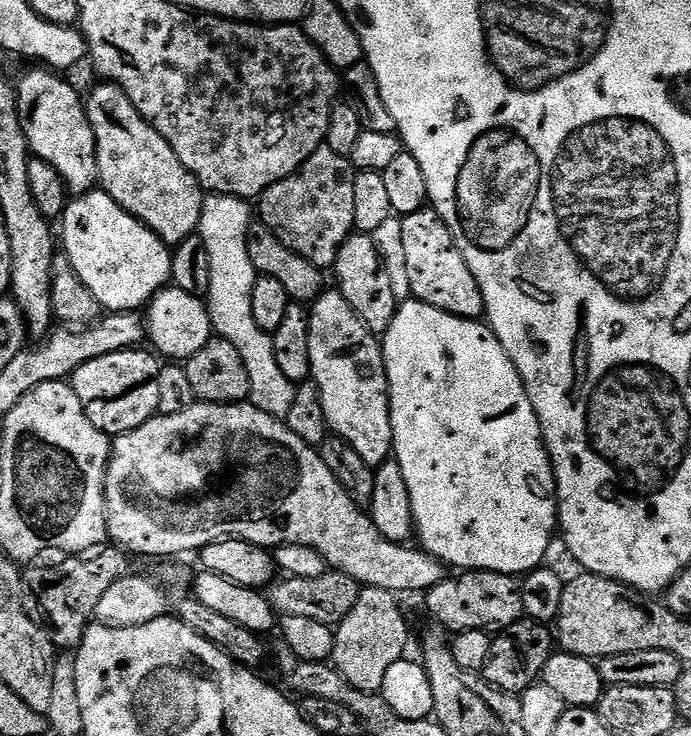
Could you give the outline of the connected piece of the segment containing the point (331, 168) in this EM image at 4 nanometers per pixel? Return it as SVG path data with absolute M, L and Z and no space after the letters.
M321 146L306 158L300 171L274 182L258 198L259 223L269 228L294 254L306 258L315 268L328 270L335 265L342 246L353 235L354 178L352 161Z

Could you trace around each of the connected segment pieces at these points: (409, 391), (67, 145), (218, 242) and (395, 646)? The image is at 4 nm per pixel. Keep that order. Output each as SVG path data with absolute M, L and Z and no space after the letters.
M409 298L399 305L396 309L396 317L394 322L388 327L388 331L383 333L382 347L384 350L384 369L388 375L388 401L390 402L390 422L392 423L392 450L394 458L402 466L402 478L406 482L406 490L410 494L410 506L412 507L412 522L414 525L414 536L418 541L419 547L425 552L430 553L434 558L438 558L445 566L456 567L456 570L475 570L478 572L501 572L507 576L519 577L521 574L533 572L535 568L541 567L545 563L544 555L548 552L548 547L552 544L552 531L555 533L558 528L558 501L556 499L556 475L552 469L552 460L548 456L548 448L544 445L544 435L540 429L538 422L538 414L534 414L534 406L530 402L530 398L526 394L526 386L522 382L522 378L518 374L518 370L514 366L514 362L510 362L510 358L506 354L506 350L502 346L502 342L498 342L498 338L493 334L492 329L487 323L480 320L467 320L461 316L455 316L449 312L438 310L429 304L423 304L422 301Z
M36 66L16 84L16 101L28 151L42 162L50 162L62 174L73 197L84 196L97 187L100 171L96 161L96 135L88 120L82 92L63 75L47 66Z
M205 195L198 234L206 242L206 250L210 250L210 290L206 303L215 335L231 342L234 350L242 354L242 362L246 362L246 374L250 374L250 403L266 414L287 418L297 385L278 370L272 337L254 322L250 310L250 294L258 273L248 253L248 207L238 196Z
M361 587L358 602L354 602L354 610L346 614L341 624L335 625L336 645L332 651L331 663L336 671L342 674L345 682L351 688L357 688L359 692L379 693L390 666L394 666L394 662L405 659L404 647L408 644L408 624L404 621L404 616L400 613L400 604L396 600L399 599L395 592Z

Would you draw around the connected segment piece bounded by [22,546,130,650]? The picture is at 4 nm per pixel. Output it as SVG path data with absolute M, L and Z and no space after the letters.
M104 546L95 554L88 554L83 558L61 559L64 561L53 568L25 571L22 576L22 587L24 605L29 618L51 638L57 649L79 648L84 631L93 623L102 594L106 594L106 590L110 590L114 582L129 575L127 559L129 560L129 557L119 547Z

